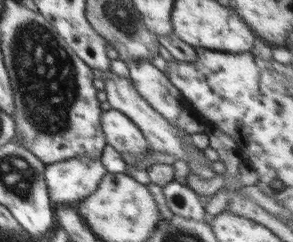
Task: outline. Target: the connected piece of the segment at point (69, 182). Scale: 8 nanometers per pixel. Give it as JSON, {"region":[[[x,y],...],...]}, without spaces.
{"region":[[[77,156],[48,164],[44,176],[50,200],[61,205],[77,205],[94,192],[107,173],[100,157]]]}

